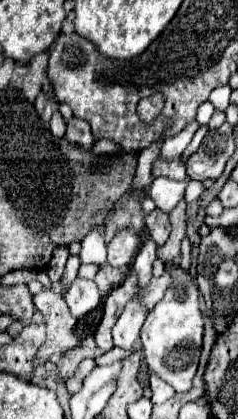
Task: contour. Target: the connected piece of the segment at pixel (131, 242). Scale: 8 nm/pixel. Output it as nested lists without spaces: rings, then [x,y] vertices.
[[[120,230],[108,244],[108,264],[114,268],[130,266],[142,246],[140,234],[132,230]]]

